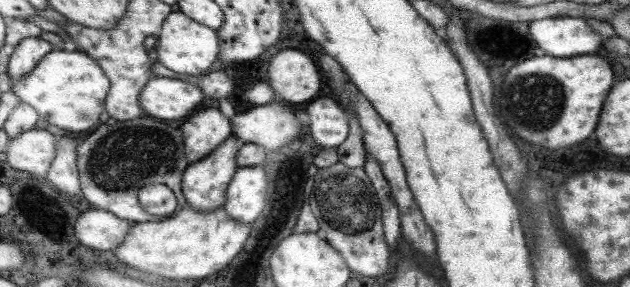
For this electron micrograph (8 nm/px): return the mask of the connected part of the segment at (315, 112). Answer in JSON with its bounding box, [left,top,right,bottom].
[306,96,348,148]

